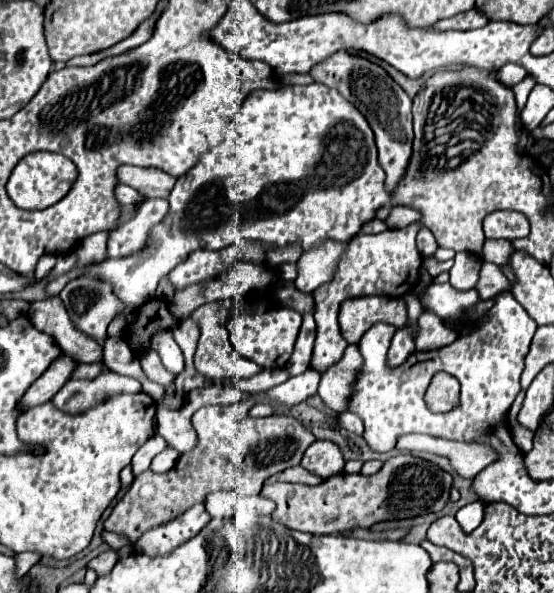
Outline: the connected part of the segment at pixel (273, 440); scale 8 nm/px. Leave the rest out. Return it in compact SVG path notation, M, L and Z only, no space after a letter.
M246 398L230 406L202 406L196 410L192 416L192 426L198 434L194 450L182 454L176 466L164 474L156 474L152 470L142 472L116 504L116 520L106 520L104 530L126 534L136 542L146 530L170 522L190 506L204 502L214 490L232 490L234 486L244 484L250 488L252 472L254 494L260 494L266 478L298 466L304 450L316 440L314 434L292 416L274 414L268 418L250 418L248 410L252 406L254 400Z

